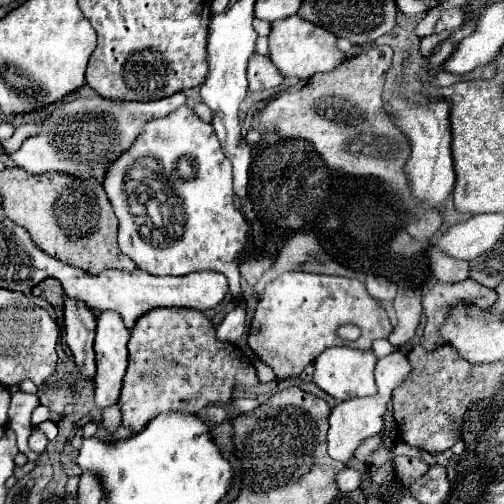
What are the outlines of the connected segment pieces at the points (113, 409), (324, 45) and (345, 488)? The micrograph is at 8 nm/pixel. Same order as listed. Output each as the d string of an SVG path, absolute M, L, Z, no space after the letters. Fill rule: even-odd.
M116 402L116 404L112 404L112 406L108 406L108 408L102 410L102 422L104 422L104 426L110 432L114 432L118 428L120 420L122 420L120 418L120 402Z
M298 14L290 16L288 20L276 20L276 24L272 24L268 34L268 48L270 60L280 70L282 76L304 80L318 72L330 72L344 60L344 54L336 48L336 36L320 26L312 26Z
M346 468L346 470L342 470L342 472L336 476L336 484L338 484L340 492L346 494L346 492L350 492L350 490L356 490L356 488L360 486L360 482L364 480L364 476L370 478L370 476L372 476L372 470L368 468L366 472L360 472L360 470Z

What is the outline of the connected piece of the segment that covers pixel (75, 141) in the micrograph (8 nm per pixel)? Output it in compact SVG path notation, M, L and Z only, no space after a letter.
M182 92L154 102L112 102L102 96L58 102L54 112L46 114L40 122L40 134L26 138L20 150L12 154L12 160L16 166L32 174L64 172L68 176L80 176L80 180L88 180L92 176L102 184L108 164L134 144L144 124L148 120L168 116L184 102L186 96Z

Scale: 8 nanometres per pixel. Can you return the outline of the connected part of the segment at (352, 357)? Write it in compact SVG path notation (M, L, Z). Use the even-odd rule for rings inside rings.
M338 346L338 348L328 348L324 350L314 366L314 384L320 386L326 394L330 394L336 400L350 400L356 396L370 396L376 392L374 380L372 380L372 370L376 364L376 356L372 350L356 350L356 348L348 348L348 346Z

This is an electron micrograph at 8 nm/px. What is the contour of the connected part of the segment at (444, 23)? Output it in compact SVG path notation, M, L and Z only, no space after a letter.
M460 6L446 8L446 10L442 10L432 34L440 34L444 30L456 30L456 28L460 28L460 24L464 24L464 10Z

